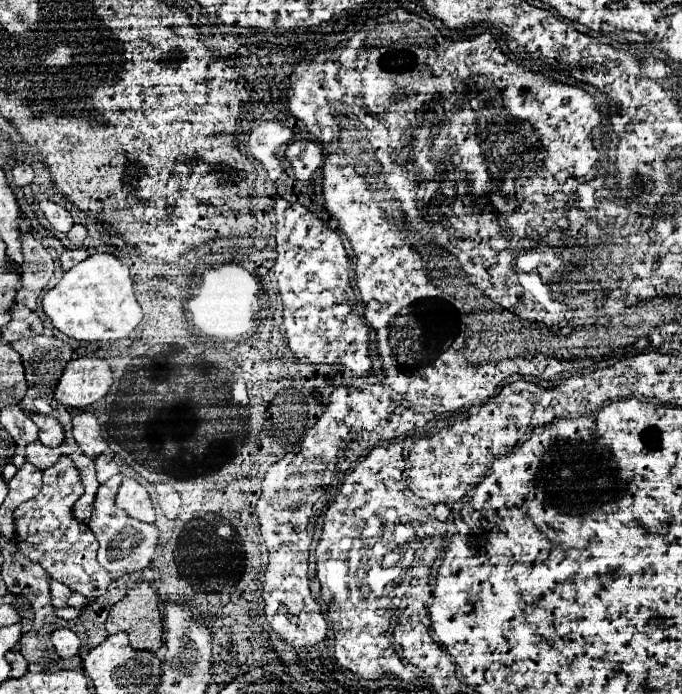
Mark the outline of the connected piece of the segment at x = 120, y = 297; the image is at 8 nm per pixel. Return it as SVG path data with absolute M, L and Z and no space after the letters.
M110 253L90 255L66 271L60 283L44 295L42 307L58 331L78 341L116 341L128 337L142 321L130 271Z

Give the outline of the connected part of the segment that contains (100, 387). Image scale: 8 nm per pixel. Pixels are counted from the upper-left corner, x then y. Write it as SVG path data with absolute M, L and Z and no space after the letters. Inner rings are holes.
M78 357L70 361L60 377L54 401L72 409L84 409L100 401L112 385L112 371L100 357Z

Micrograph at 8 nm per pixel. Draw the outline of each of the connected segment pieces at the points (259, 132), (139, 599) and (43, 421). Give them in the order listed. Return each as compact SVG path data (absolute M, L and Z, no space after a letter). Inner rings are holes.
M260 121L250 133L250 151L262 163L271 181L276 181L284 167L278 159L278 151L294 139L294 129L282 121Z
M140 581L134 587L128 589L126 597L120 599L118 603L114 603L110 607L110 615L106 621L106 631L118 633L118 631L126 631L130 637L130 645L134 649L146 649L146 651L158 651L162 645L162 619L160 619L160 599L156 595L156 587L148 581Z
M30 415L32 421L40 429L40 443L46 447L58 447L64 441L64 429L54 417L44 417L44 415Z

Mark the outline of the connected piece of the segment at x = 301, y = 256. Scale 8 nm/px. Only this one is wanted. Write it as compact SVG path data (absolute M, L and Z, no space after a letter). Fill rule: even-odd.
M278 198L278 201L276 201L276 205L274 205L274 211L276 211L276 267L274 267L274 271L276 271L276 293L280 293L280 305L284 305L284 333L286 333L286 337L288 337L288 345L290 345L290 349L294 351L294 355L296 355L296 359L298 361L304 361L304 363L340 363L340 365L346 365L350 371L352 371L352 375L356 375L356 377L366 377L368 375L368 371L370 371L370 367L372 367L372 363L370 363L370 339L369 339L369 326L370 325L366 318L364 317L363 313L358 313L358 310L364 310L365 311L365 305L367 302L371 300L378 300L376 299L376 291L360 291L356 285L356 274L355 274L355 267L356 267L356 255L354 255L354 250L351 248L350 242L348 241L348 238L344 233L334 231L330 229L330 227L326 227L324 225L324 221L320 221L314 213L310 213L308 209L304 209L302 205L298 205L298 203L288 203L288 201L284 201L284 199Z

